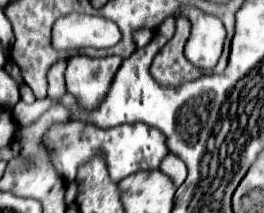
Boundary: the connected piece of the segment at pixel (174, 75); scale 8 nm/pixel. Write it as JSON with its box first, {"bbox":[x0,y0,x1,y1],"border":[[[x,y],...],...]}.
{"bbox":[151,16,205,88],"border":[[[178,16],[176,22],[178,34],[175,34],[175,36],[163,46],[163,50],[155,56],[155,60],[153,60],[151,64],[151,76],[157,78],[157,82],[159,82],[161,86],[165,86],[165,88],[179,88],[179,86],[185,84],[185,82],[191,82],[191,80],[197,80],[197,78],[205,76],[205,72],[201,72],[199,68],[195,68],[195,66],[185,58],[184,46],[191,34],[191,29],[191,22],[184,17]]]}

